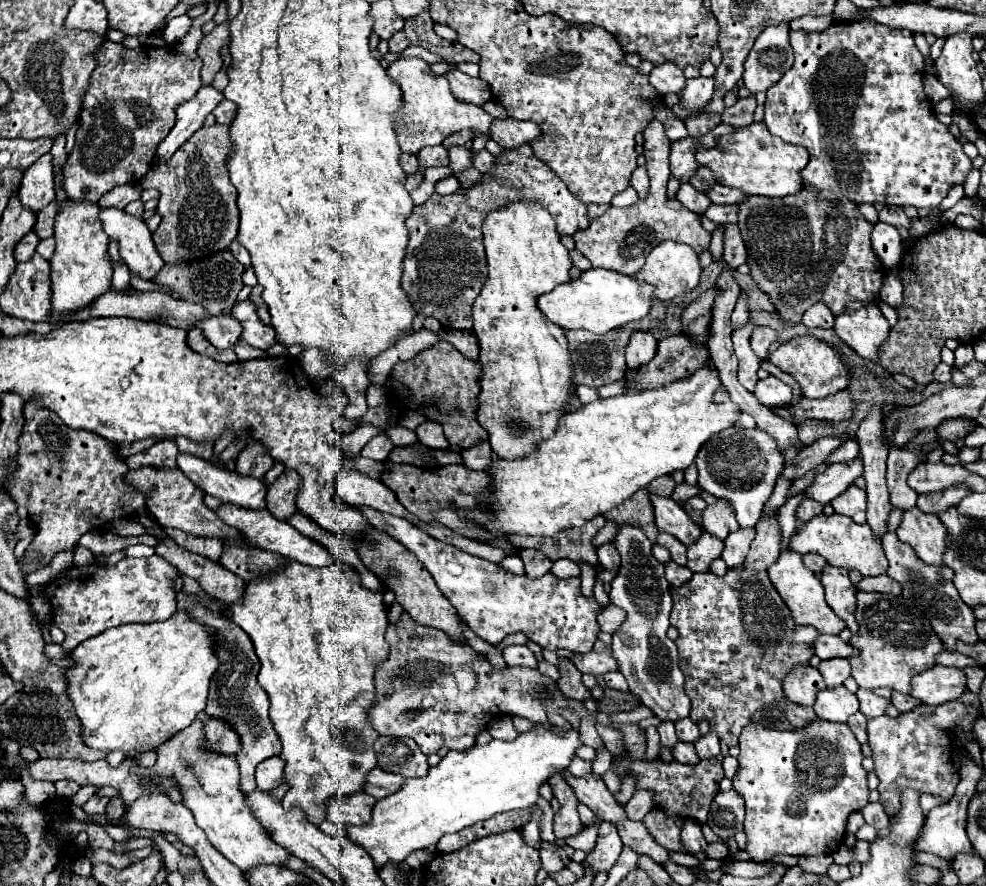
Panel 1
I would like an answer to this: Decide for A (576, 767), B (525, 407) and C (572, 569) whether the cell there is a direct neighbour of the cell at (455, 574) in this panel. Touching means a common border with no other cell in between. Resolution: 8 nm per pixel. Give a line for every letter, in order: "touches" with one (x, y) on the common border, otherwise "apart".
A: apart
B: apart
C: touches (563, 578)

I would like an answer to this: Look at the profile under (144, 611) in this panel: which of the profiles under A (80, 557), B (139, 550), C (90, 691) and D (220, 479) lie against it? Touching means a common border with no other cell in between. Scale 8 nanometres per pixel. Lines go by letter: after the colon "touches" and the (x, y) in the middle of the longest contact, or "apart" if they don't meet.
A: touches (83, 565)
B: touches (139, 557)
C: touches (122, 625)
D: apart

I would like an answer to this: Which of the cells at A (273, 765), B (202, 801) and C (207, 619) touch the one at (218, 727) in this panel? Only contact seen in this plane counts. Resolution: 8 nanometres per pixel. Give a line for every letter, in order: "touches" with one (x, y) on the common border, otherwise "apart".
A: apart
B: touches (208, 748)
C: touches (229, 727)

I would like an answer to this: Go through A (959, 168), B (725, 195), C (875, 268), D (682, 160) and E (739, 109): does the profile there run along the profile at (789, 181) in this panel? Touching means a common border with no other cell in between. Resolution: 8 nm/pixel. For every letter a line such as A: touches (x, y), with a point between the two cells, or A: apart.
A: touches (790, 143)
B: touches (731, 187)
C: touches (776, 196)
D: touches (703, 147)
E: touches (743, 126)

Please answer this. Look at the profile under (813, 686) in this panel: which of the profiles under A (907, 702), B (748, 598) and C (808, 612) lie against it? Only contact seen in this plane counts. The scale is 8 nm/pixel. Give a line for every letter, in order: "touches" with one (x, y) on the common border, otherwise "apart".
A: apart
B: touches (787, 674)
C: apart

